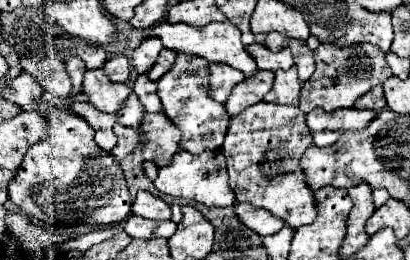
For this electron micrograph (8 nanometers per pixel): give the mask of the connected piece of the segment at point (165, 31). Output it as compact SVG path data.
M158 22L154 24L152 32L146 34L144 38L160 38L162 46L178 52L178 54L192 54L192 56L200 56L206 62L218 62L218 64L228 64L236 70L242 70L246 78L250 78L258 68L252 60L252 56L244 50L242 42L240 42L240 32L234 24L226 22L212 22L204 28L194 28L194 26L186 26L186 24L170 24L170 22Z

